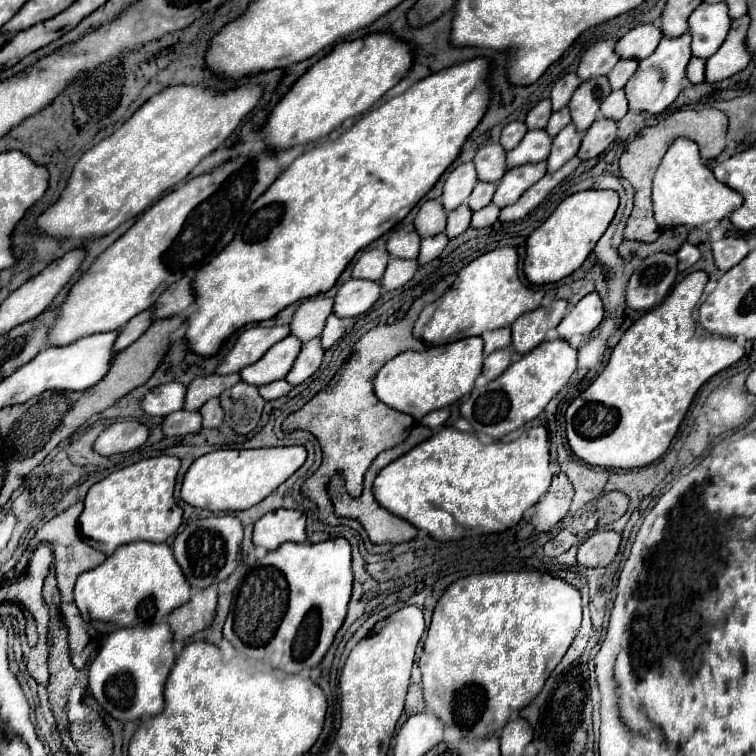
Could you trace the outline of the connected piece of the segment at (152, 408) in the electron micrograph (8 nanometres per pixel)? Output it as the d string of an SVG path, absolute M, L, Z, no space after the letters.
M180 382L160 384L142 398L142 410L150 416L166 416L170 412L182 410L184 396L186 396L186 386Z

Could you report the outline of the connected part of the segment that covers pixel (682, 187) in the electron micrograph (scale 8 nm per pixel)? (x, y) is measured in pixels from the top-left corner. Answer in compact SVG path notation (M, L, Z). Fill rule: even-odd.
M676 138L662 158L652 188L654 218L660 226L702 226L710 220L722 220L742 206L742 196L730 186L718 182L708 166L702 164L698 144L688 138Z

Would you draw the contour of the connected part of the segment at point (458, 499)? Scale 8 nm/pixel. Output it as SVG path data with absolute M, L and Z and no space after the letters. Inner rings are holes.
M446 426L434 438L414 446L406 456L400 456L398 462L382 468L374 480L374 496L388 512L426 530L432 538L440 542L460 540L470 534L492 534L512 528L522 518L524 510L536 504L550 486L552 474L548 466L550 454L544 426L530 428L518 440L508 444L482 444L474 434Z

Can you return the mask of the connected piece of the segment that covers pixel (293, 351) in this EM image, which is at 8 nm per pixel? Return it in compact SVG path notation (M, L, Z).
M286 336L286 340L282 340L282 344L274 344L274 348L270 348L270 352L266 352L262 360L258 360L258 364L246 366L240 372L242 380L252 386L264 386L274 380L286 378L300 352L300 346L302 344L294 336Z

